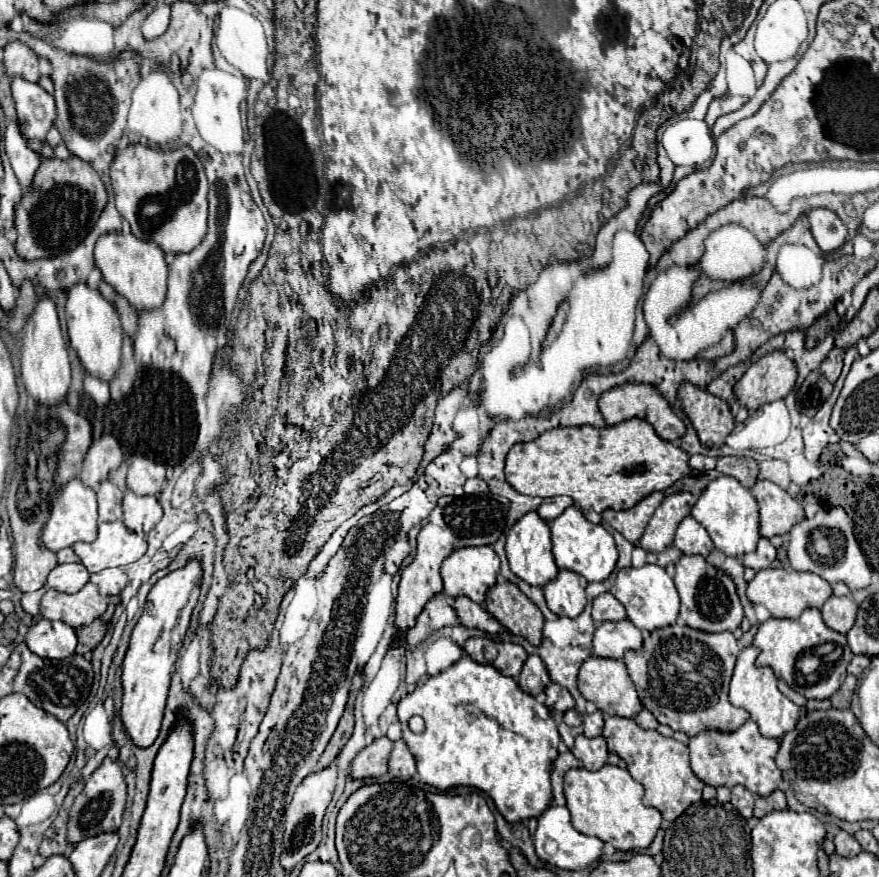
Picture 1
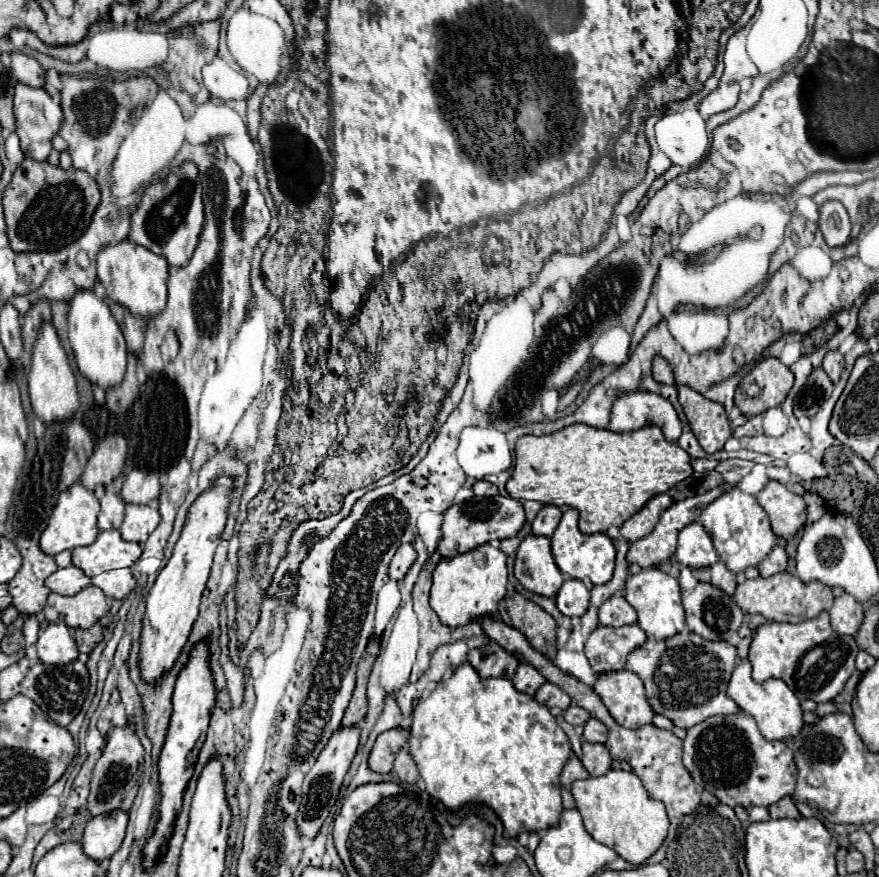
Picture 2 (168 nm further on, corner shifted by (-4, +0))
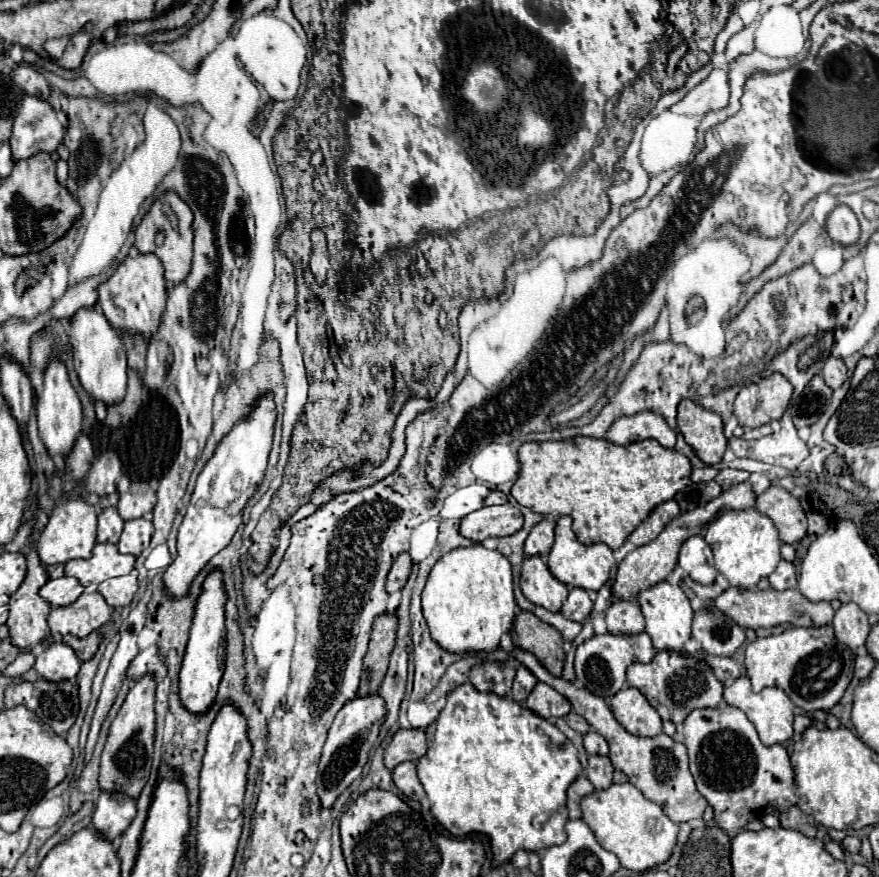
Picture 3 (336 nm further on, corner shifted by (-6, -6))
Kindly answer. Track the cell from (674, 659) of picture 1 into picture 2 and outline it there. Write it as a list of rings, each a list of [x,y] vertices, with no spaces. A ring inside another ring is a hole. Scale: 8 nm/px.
[[[680,632],[666,640],[648,640],[626,660],[626,670],[636,672],[646,688],[646,698],[656,714],[674,722],[674,726],[690,728],[716,714],[736,714],[740,708],[726,696],[730,674],[736,666],[736,648],[726,642],[710,642],[694,632]]]

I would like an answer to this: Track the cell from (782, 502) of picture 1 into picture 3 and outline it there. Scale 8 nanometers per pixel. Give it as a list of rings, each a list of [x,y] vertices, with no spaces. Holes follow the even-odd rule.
[[[770,486],[756,498],[756,510],[772,518],[784,544],[800,542],[806,536],[806,514],[800,502],[788,490]]]

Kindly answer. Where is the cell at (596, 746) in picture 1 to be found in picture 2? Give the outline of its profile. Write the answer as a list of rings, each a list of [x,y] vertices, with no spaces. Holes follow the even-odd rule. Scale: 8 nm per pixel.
[[[584,742],[582,750],[584,750],[582,764],[584,764],[584,768],[588,770],[590,776],[602,776],[602,774],[606,774],[610,770],[612,758],[610,758],[610,754],[608,754],[604,744]]]

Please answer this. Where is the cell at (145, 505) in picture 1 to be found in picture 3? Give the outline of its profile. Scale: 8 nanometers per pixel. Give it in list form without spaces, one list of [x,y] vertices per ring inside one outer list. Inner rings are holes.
[[[134,518],[124,524],[124,532],[120,536],[118,548],[122,554],[138,556],[144,548],[148,548],[150,538],[154,534],[154,524],[146,518]]]

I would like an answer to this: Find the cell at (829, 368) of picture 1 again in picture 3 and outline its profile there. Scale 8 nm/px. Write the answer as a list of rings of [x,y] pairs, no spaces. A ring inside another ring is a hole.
[[[830,356],[830,358],[826,360],[824,368],[822,368],[822,378],[824,378],[824,382],[826,382],[832,390],[840,388],[840,386],[844,384],[844,380],[846,380],[846,364],[844,364],[844,360]]]

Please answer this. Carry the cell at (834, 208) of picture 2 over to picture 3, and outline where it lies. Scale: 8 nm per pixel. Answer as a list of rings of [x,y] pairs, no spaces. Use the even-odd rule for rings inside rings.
[[[836,206],[826,220],[828,236],[842,246],[850,246],[860,236],[860,226],[856,214],[848,206]]]

